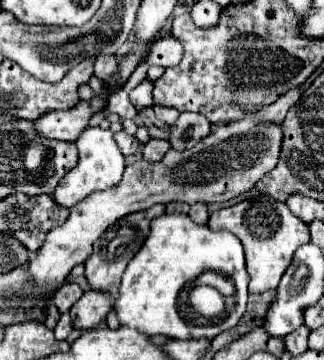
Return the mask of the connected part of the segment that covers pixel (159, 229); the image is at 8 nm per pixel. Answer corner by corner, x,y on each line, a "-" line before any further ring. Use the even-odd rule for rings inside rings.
160,215
152,219
150,237
128,263
120,295
114,299
114,313
122,325
134,327
146,335
166,335
170,339
212,339
218,333
232,329
246,311
248,273
244,265
242,243
228,231
210,231
206,225
196,225
188,215
-
204,271
216,271
234,283
234,295
226,297
226,309
210,319
208,325
194,325
178,313
180,291
198,279

